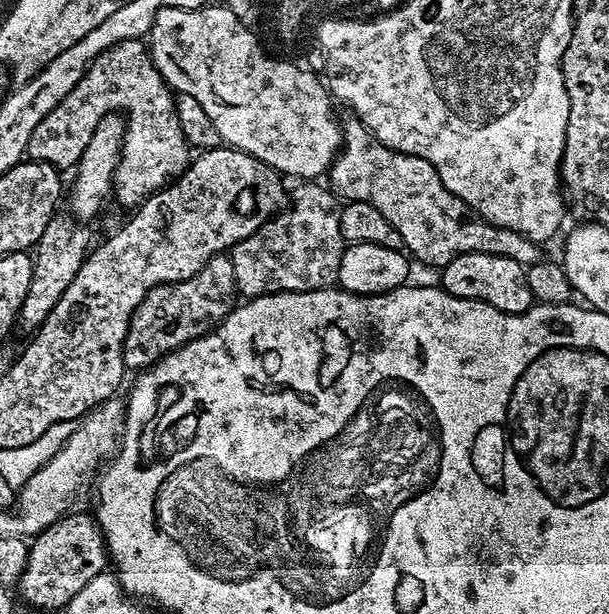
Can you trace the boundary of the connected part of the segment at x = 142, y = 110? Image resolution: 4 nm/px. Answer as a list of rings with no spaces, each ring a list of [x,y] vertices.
[[[143,39],[121,41],[97,56],[87,66],[87,71],[77,81],[74,89],[45,116],[37,129],[33,129],[27,155],[36,163],[52,163],[57,169],[74,168],[89,145],[89,137],[93,137],[93,129],[97,129],[97,121],[101,121],[101,117],[106,115],[121,113],[125,120],[123,149],[119,153],[119,163],[115,166],[113,195],[114,198],[119,198],[121,206],[134,209],[155,192],[163,190],[168,183],[178,179],[193,158],[193,148],[184,137],[179,124],[175,101],[173,89],[163,80],[163,74],[155,68],[148,44]]]

